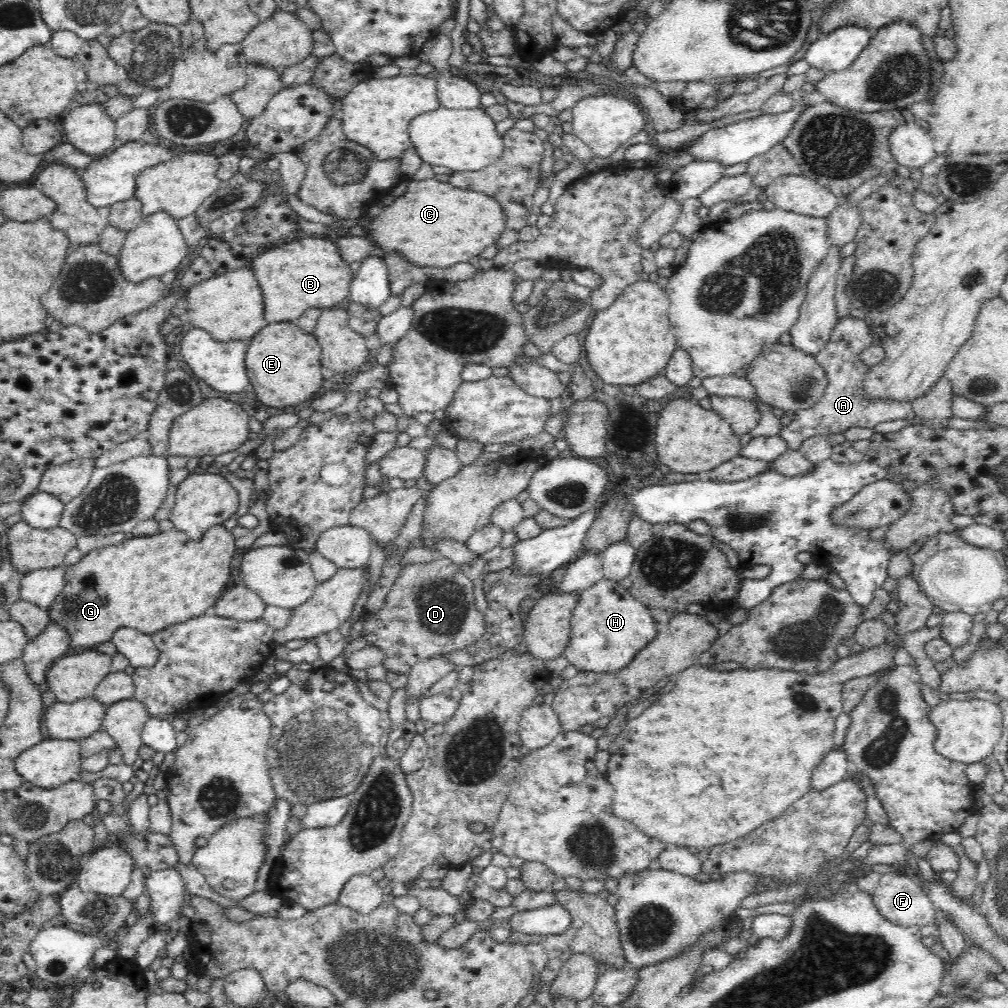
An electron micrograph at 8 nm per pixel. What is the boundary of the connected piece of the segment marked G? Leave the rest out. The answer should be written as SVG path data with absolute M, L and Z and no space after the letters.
M223 524L209 528L200 542L186 540L184 532L173 528L170 532L160 531L160 534L144 538L132 537L116 546L88 552L66 569L66 584L48 609L50 621L64 627L70 634L73 651L81 651L112 640L116 630L122 627L134 628L152 636L166 627L202 616L226 590L232 572L230 564L234 558L235 539L232 531L228 531Z

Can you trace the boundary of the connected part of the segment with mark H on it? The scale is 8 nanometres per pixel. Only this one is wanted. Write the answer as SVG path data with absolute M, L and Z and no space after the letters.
M602 578L580 592L571 618L571 638L563 656L579 671L612 673L634 660L638 652L658 636L657 622L649 608L634 598L629 589L613 580Z

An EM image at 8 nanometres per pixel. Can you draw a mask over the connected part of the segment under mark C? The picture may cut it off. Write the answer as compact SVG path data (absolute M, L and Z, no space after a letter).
M434 178L407 180L406 193L367 222L367 233L378 253L398 251L416 266L446 268L468 262L502 237L506 216L494 198L474 190L458 190Z

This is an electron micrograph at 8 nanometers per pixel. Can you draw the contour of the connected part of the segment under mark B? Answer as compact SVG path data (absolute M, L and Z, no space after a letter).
M326 236L295 239L270 246L258 254L250 267L264 296L264 318L274 322L296 322L308 309L332 309L349 296L354 273L340 255L337 244Z

